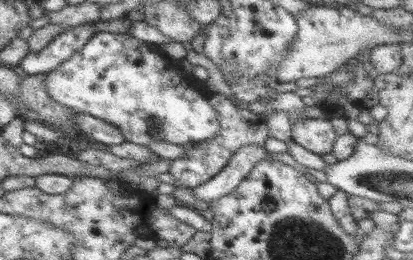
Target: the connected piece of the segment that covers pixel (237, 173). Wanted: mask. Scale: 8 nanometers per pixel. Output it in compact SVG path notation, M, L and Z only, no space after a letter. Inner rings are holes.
M251 145L240 148L228 159L220 172L217 172L206 182L192 189L192 194L197 200L210 203L232 192L235 186L248 175L256 163L266 158L266 151L262 145Z

